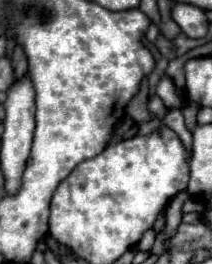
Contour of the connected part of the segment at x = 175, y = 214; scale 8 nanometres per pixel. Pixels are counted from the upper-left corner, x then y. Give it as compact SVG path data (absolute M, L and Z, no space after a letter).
M176 196L171 200L173 202L171 202L166 208L169 210L166 210L165 213L167 225L165 230L169 239L174 237L178 229L178 225L182 221L183 212L180 209L182 209L182 205L187 199L190 199L190 196Z

